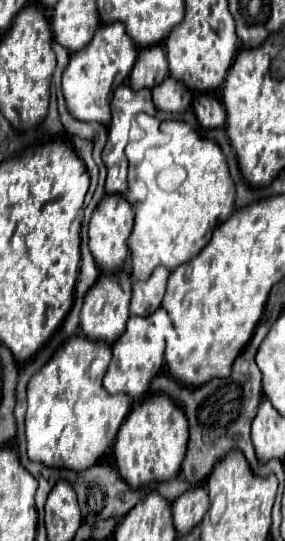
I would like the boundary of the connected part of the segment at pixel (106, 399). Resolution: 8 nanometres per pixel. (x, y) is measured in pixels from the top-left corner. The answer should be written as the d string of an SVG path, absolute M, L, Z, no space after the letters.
M83 336L69 338L53 356L51 360L33 374L27 386L27 456L35 462L43 462L51 468L69 468L69 470L85 470L97 462L97 458L113 444L115 434L129 414L131 400L125 394L107 394L103 390L103 374L111 362L111 346L103 346L103 342L87 342Z

